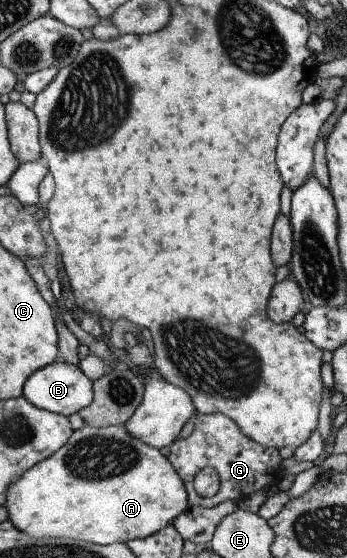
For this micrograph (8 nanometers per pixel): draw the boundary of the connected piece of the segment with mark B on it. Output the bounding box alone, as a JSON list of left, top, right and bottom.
[21,359,93,417]

